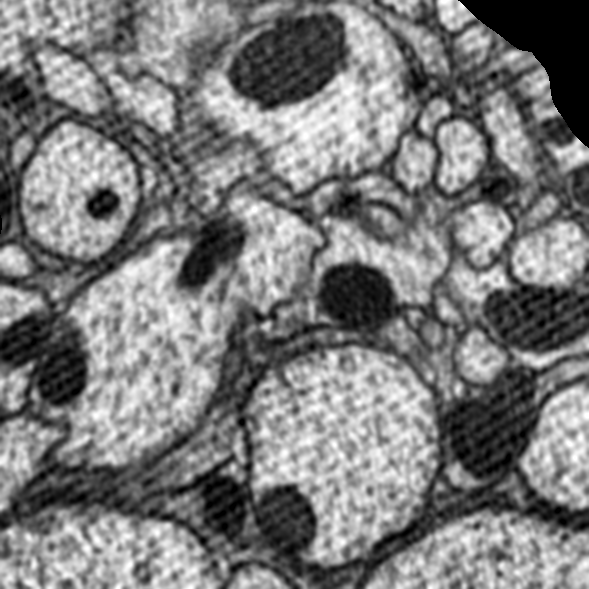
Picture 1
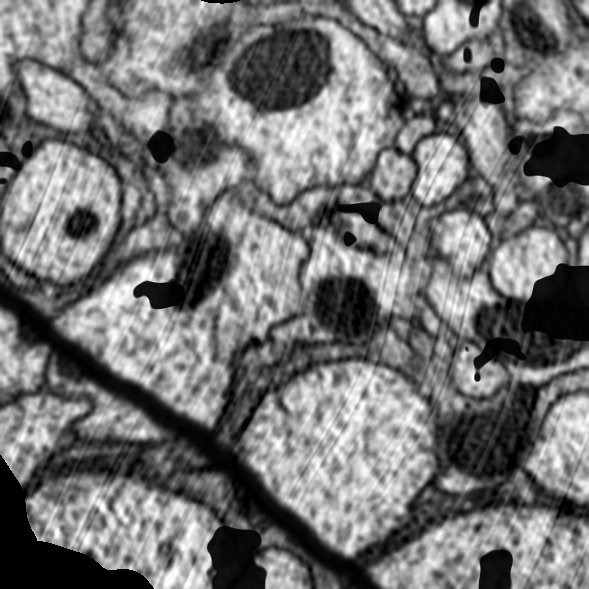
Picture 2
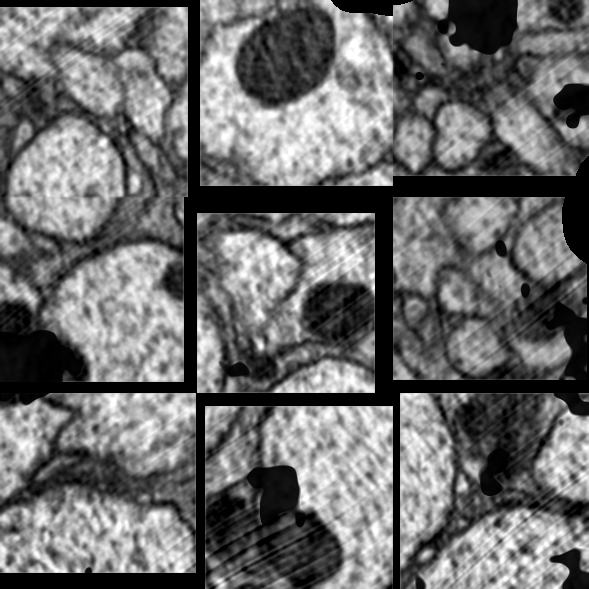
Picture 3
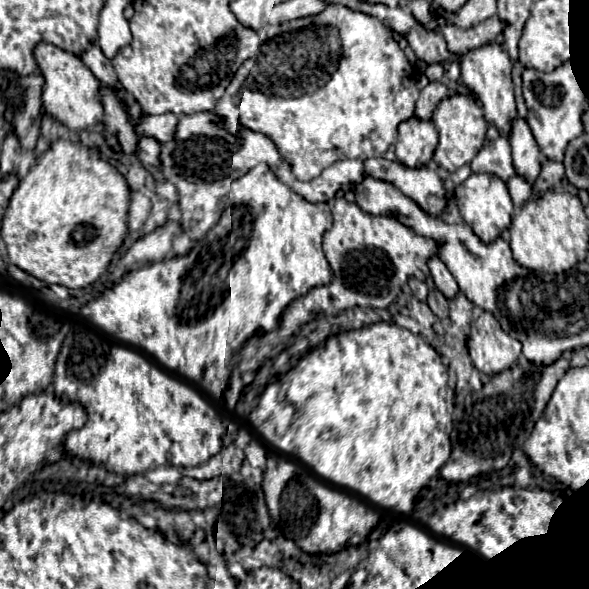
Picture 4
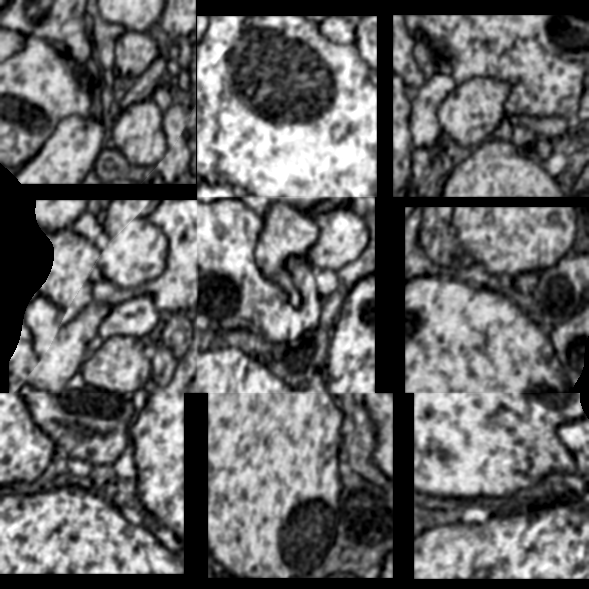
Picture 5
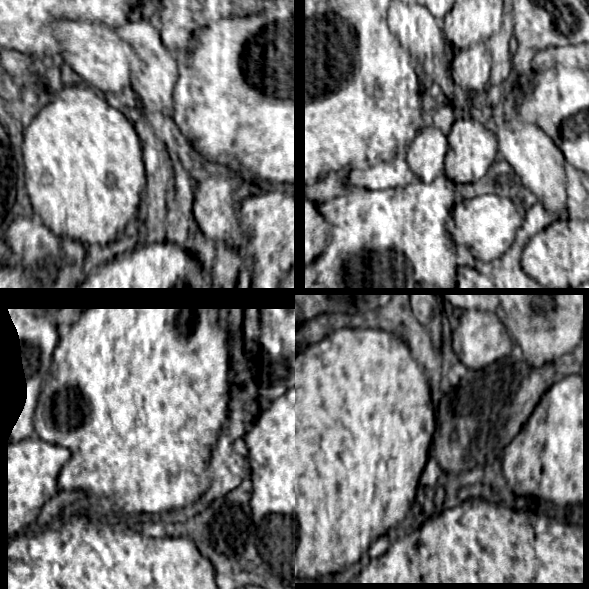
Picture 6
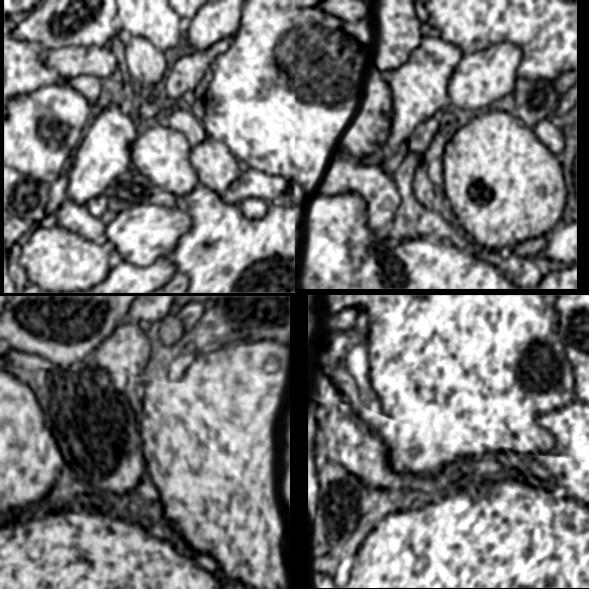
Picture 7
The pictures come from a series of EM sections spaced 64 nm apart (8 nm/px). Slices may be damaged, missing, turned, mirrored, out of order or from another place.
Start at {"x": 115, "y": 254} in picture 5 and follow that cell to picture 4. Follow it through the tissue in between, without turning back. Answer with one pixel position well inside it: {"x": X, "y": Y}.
{"x": 484, "y": 203}

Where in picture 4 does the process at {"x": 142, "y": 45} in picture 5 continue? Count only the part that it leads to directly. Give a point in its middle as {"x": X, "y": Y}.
{"x": 482, "y": 4}

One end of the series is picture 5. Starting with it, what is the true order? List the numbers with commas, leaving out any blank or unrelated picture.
5, 6, 3, 7, 1, 2, 4

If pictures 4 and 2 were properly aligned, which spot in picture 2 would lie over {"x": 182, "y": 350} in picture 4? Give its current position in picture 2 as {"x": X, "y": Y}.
{"x": 187, "y": 327}

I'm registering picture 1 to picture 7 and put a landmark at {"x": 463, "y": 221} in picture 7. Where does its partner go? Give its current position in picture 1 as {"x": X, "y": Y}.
{"x": 124, "y": 229}

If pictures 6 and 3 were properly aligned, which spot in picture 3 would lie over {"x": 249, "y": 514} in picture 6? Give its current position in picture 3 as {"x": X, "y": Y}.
{"x": 250, "y": 513}

